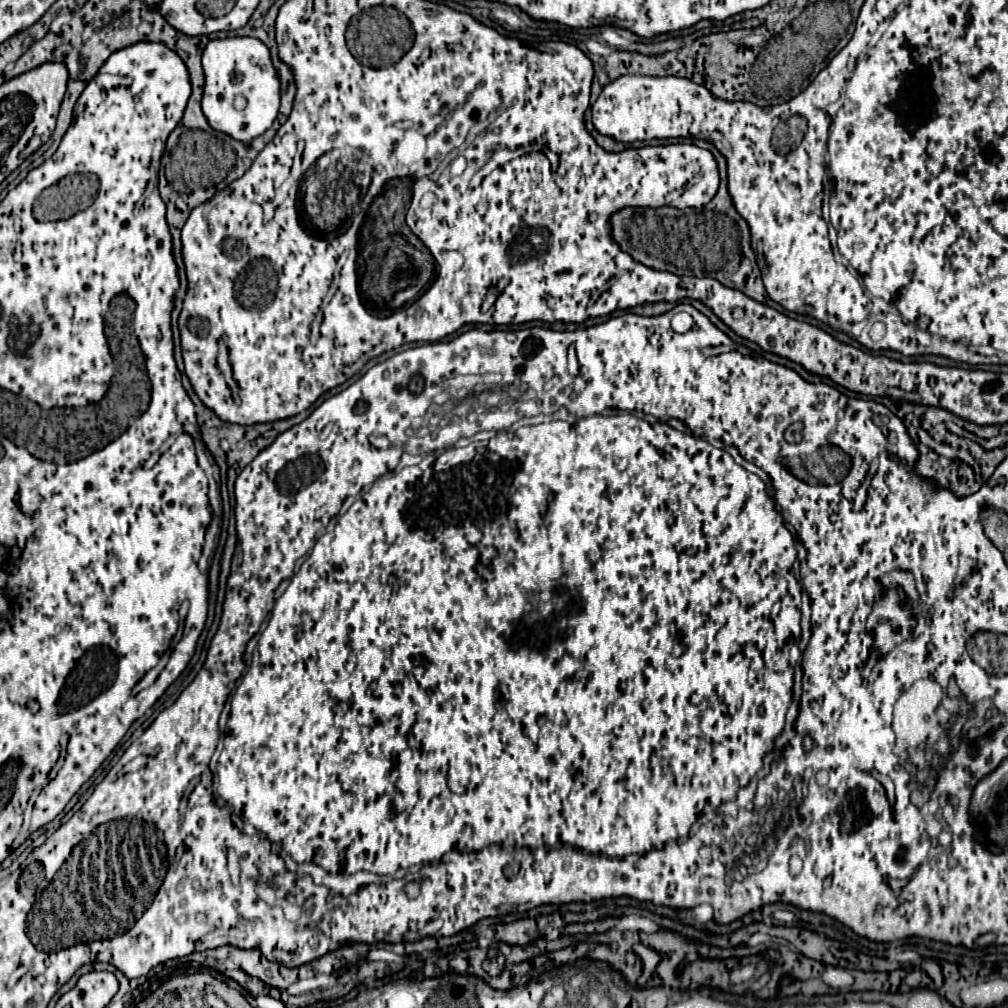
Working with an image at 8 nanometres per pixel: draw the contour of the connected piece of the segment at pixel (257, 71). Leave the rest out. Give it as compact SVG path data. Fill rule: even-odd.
M226 36L226 38L210 40L202 54L202 66L204 66L204 74L206 74L202 110L204 110L204 116L208 118L208 124L214 130L220 130L220 132L232 136L234 140L248 142L248 140L264 134L272 126L272 122L278 116L278 108L280 108L280 76L272 64L270 50L262 40L252 38L252 36ZM240 98L244 100L242 106L238 106Z

